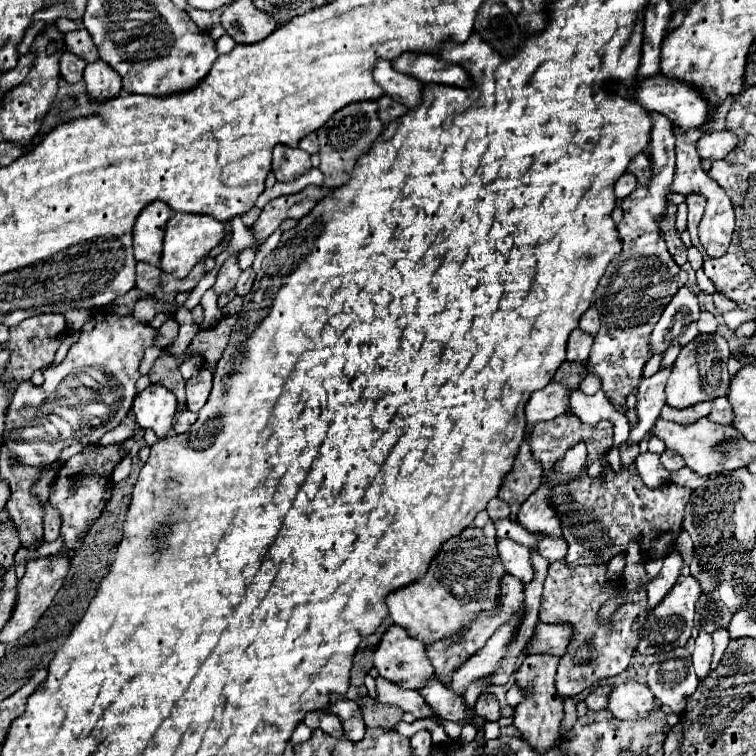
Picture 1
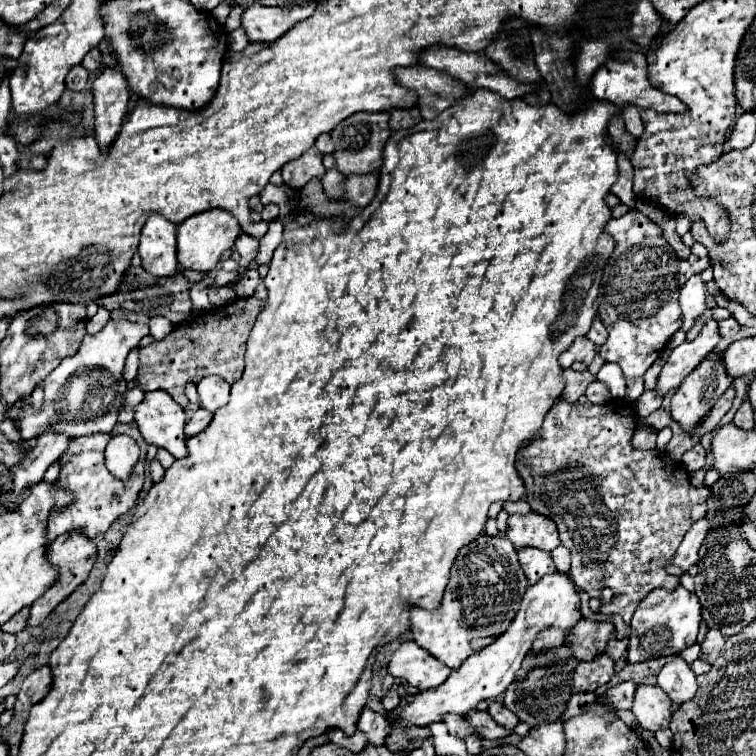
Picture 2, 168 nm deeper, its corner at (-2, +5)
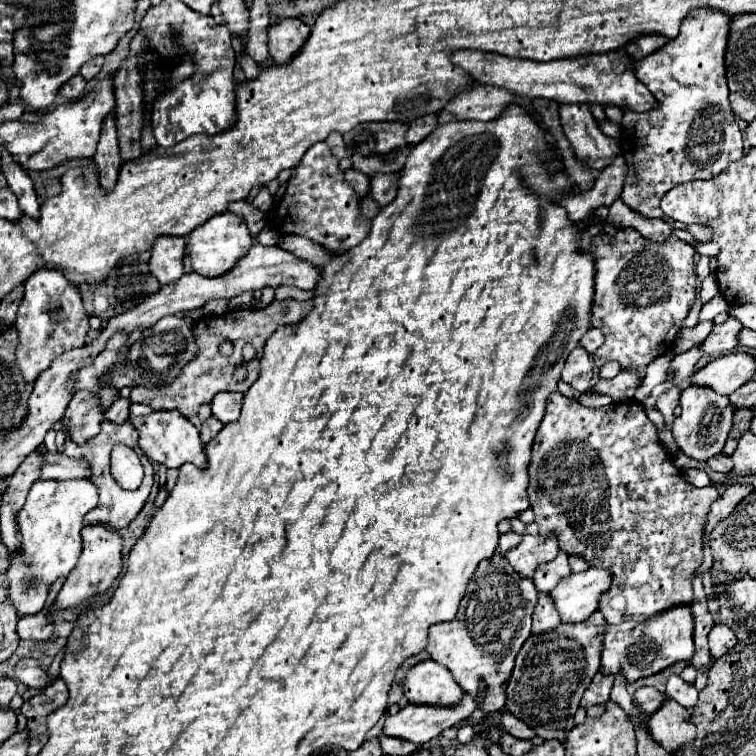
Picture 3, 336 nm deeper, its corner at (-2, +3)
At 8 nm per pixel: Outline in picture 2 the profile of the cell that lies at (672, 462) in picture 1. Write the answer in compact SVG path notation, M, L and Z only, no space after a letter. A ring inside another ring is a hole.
M700 442L682 456L682 464L684 464L684 468L686 468L688 472L700 470L700 468L706 466L706 450L702 448Z

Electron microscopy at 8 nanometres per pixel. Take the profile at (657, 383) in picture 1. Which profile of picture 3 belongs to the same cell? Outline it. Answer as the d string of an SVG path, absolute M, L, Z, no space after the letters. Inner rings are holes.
M728 316L728 320L720 326L714 326L710 336L700 342L700 352L704 356L716 356L722 352L732 352L738 344L736 344L736 332L740 332L740 322L736 322L736 318Z

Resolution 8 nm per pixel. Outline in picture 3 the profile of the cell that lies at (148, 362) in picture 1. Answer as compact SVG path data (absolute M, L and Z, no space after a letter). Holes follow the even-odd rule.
M118 398L112 404L112 408L106 412L106 418L112 420L112 422L116 422L116 424L126 422L128 416L130 416L130 400L128 398Z

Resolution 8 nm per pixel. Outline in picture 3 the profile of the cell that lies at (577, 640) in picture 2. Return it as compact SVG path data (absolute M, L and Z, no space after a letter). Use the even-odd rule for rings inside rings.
M678 604L664 612L658 612L656 616L648 618L644 624L638 624L630 630L616 630L610 628L604 632L602 638L602 658L600 658L600 670L602 674L616 674L618 670L624 672L628 682L634 682L642 676L656 674L674 662L690 660L694 652L694 616L690 612L690 606ZM632 650L632 660L630 660Z

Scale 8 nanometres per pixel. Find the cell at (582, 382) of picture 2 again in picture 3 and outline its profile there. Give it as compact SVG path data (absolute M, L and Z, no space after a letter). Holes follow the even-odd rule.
M620 370L620 374L614 376L612 380L598 380L590 388L590 392L610 396L614 402L626 402L626 400L632 400L636 384L638 384L636 374L632 374L628 370Z

